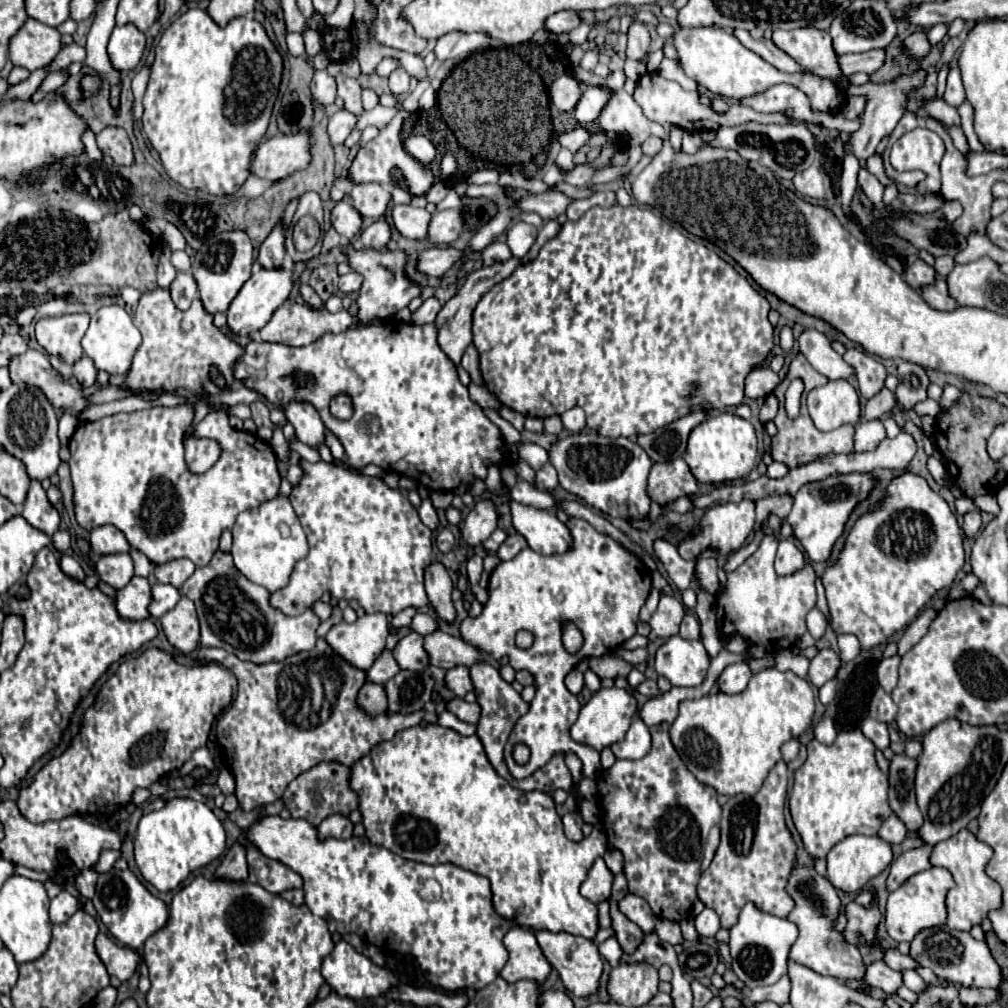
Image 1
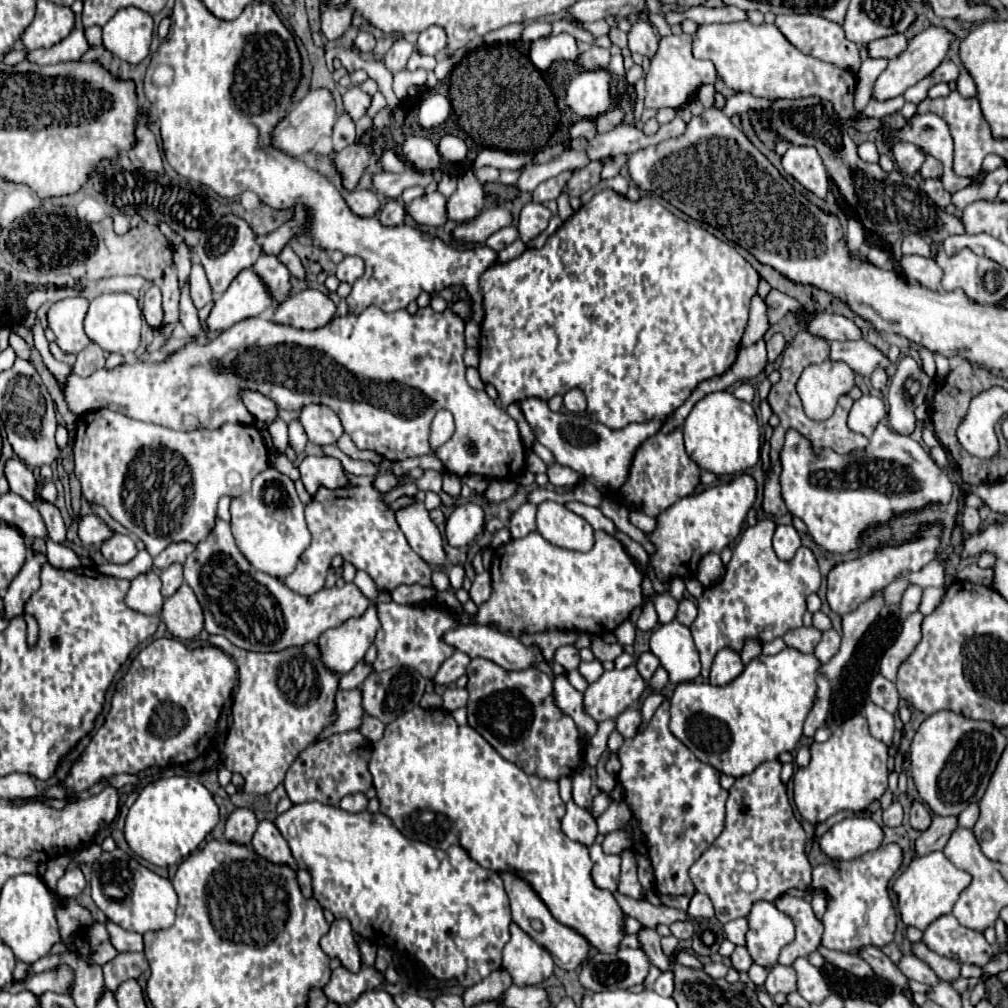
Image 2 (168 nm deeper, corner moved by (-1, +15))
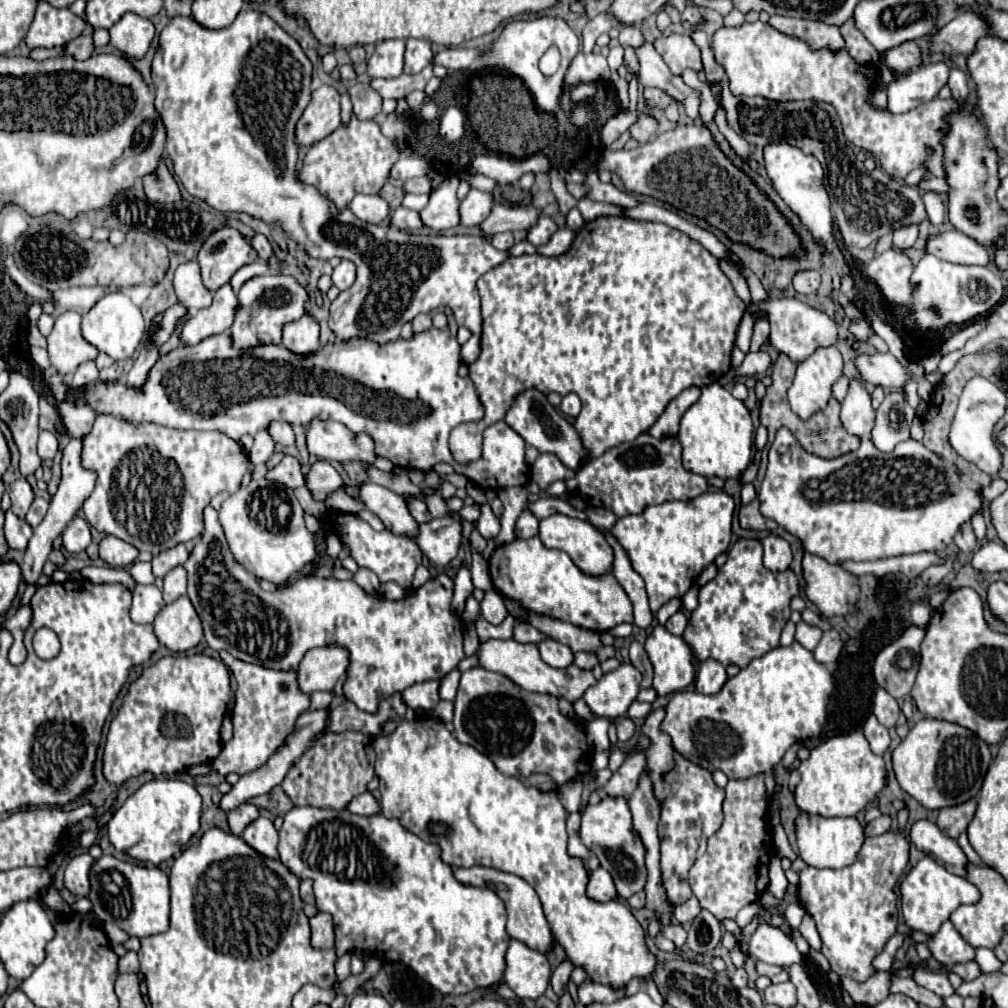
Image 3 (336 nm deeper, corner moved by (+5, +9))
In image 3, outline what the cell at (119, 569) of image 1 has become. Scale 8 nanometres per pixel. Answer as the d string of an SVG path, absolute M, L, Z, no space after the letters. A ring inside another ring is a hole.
M105 536L99 544L99 558L113 568L127 568L129 564L135 562L137 554L139 550L135 546L115 536Z

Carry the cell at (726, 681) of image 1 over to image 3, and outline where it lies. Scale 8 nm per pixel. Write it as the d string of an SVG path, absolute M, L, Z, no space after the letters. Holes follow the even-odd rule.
M707 660L699 666L699 672L697 672L697 690L701 694L717 694L723 684L727 682L727 672L725 672L725 666L721 662L715 662L715 660Z

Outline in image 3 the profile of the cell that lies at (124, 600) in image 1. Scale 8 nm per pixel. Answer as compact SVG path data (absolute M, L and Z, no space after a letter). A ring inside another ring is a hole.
M137 584L133 590L133 604L131 604L131 620L139 624L153 622L157 612L165 606L161 598L161 590L153 584L141 586Z

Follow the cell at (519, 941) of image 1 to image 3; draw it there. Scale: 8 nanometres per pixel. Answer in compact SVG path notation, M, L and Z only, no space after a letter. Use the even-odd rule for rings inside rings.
M511 940L505 954L505 974L507 986L521 998L539 998L549 986L551 968L547 956L527 948L519 940Z

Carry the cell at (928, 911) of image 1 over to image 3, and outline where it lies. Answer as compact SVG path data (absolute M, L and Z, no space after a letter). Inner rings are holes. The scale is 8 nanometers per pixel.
M929 856L919 860L917 866L913 866L907 872L899 890L901 890L901 912L903 912L907 928L919 930L925 934L935 934L935 930L939 930L939 926L945 920L949 920L951 912L959 908L961 904L973 904L979 900L979 890L971 882L951 874Z

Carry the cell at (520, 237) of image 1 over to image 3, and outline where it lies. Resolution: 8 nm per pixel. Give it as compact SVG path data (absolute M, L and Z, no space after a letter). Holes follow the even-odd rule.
M539 214L537 222L527 230L527 242L531 242L533 246L539 246L539 244L545 244L549 240L549 236L557 230L555 222L545 216L545 214Z

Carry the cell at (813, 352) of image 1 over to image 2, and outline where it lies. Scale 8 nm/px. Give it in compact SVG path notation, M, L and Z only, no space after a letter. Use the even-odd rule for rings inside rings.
M847 340L847 342L831 342L831 360L847 362L853 372L869 378L877 368L887 370L891 360L877 346L865 340Z

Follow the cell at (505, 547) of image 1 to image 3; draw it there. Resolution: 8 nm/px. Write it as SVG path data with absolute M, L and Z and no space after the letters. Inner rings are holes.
M523 510L523 514L517 518L517 524L515 524L515 536L531 538L537 534L537 530L539 530L539 520L535 518L535 514L531 510Z

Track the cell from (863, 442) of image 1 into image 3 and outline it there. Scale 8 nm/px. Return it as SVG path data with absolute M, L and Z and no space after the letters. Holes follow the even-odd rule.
M851 380L849 392L841 402L841 422L843 428L857 438L869 436L875 426L875 410L871 406L871 396L859 380Z

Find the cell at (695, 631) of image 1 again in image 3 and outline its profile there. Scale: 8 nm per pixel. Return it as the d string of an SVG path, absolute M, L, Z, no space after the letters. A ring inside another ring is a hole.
M679 610L679 612L675 612L669 620L667 620L667 630L671 632L671 634L675 634L675 636L681 636L683 634L683 630L685 630L685 626L687 626L687 616L685 616L685 612L683 610Z

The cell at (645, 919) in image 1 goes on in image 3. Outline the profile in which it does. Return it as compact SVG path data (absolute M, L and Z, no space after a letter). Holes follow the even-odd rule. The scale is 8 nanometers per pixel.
M603 798L597 806L585 804L583 810L581 810L581 830L579 830L579 834L581 834L581 842L593 854L597 854L601 866L605 870L609 870L609 874L613 876L619 898L627 900L635 892L643 890L645 878L647 878L645 860L643 860L645 850L643 850L643 844L641 844L639 836L633 832L627 798Z

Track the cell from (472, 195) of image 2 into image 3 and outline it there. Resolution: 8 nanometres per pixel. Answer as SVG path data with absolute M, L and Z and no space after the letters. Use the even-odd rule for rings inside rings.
M471 188L465 200L459 204L459 218L463 226L479 226L487 214L491 212L493 196L489 192L481 192L477 188Z

